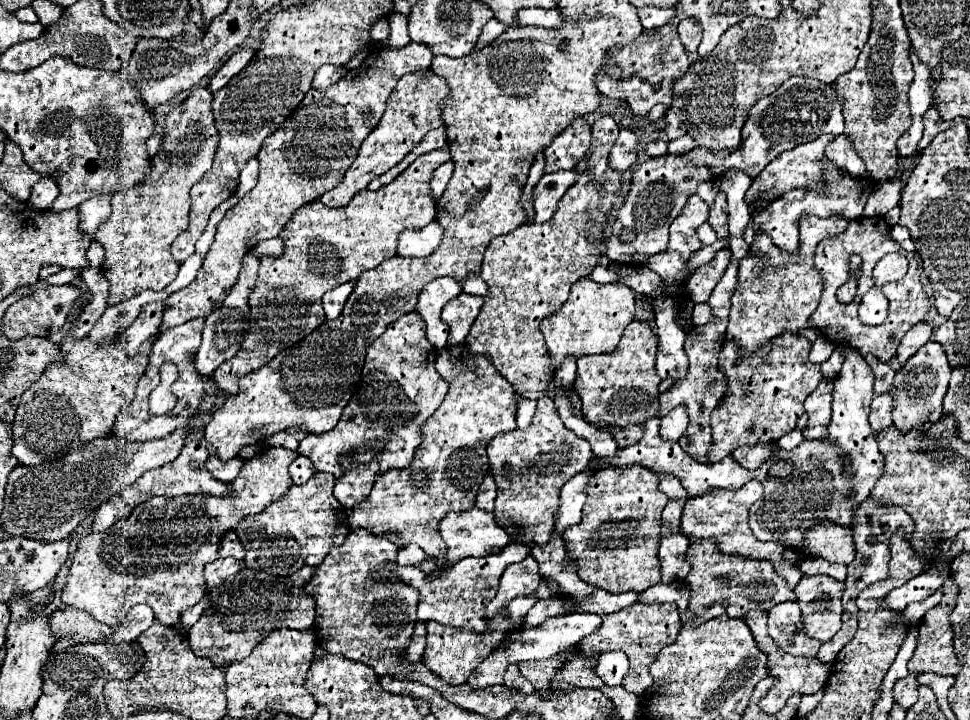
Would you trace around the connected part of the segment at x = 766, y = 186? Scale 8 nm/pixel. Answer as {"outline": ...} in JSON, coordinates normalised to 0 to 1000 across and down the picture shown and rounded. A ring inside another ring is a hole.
{"outline":[[[843,189],[837,197],[825,200],[808,214],[804,214],[802,219],[798,219],[781,247],[777,247],[773,264],[771,264],[771,283],[777,281],[777,272],[781,267],[788,267],[788,272],[792,278],[804,275],[808,267],[814,267],[816,261],[849,261],[849,253],[845,250],[845,233],[847,233],[847,219],[849,219],[849,206],[854,197],[858,197],[860,189]]]}

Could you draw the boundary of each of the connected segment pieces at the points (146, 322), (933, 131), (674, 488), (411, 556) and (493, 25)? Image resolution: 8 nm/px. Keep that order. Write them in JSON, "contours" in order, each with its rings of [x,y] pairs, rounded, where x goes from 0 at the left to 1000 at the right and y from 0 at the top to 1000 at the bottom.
{"contours":[[[[167,417],[167,419],[155,419],[155,422],[148,422],[146,425],[142,444],[130,461],[130,469],[132,469],[130,489],[132,492],[140,492],[142,489],[142,481],[151,469],[163,464],[163,453],[167,447],[167,439],[169,439],[171,428],[173,428],[173,419],[171,417]]],[[[961,150],[951,161],[951,169],[953,171],[953,181],[951,194],[948,194],[948,200],[946,200],[946,208],[948,208],[948,211],[959,200],[959,194],[961,194],[963,189],[971,183],[971,181],[975,181],[975,169],[971,169],[969,161],[967,161],[967,156],[961,153]]],[[[680,661],[680,681],[691,692],[691,694],[699,694],[705,692],[705,678],[701,678],[701,669],[695,667],[695,661]]],[[[423,756],[423,758],[416,758],[416,761],[410,764],[410,778],[408,781],[412,786],[431,786],[437,778],[441,778],[441,772],[433,761],[429,761],[427,756]]],[[[507,25],[505,31],[501,31],[501,36],[497,39],[497,47],[495,47],[495,56],[493,56],[493,61],[491,61],[491,69],[495,69],[497,61],[505,61],[505,58],[507,58],[509,53],[513,53],[522,39],[524,39],[524,33],[515,31],[515,28],[511,28],[511,25]]]]}

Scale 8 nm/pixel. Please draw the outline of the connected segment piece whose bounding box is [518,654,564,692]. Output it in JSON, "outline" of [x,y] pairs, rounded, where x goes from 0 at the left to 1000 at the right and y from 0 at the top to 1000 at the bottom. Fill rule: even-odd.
{"outline":[[[569,911],[563,917],[544,917],[544,919],[536,919],[536,933],[538,939],[542,939],[555,961],[563,961],[569,956],[569,944],[573,942],[573,936],[579,931],[581,925],[581,914]]]}

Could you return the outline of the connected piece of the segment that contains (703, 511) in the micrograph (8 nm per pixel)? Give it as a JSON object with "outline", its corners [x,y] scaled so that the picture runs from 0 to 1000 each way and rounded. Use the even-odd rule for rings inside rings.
{"outline":[[[773,667],[767,678],[763,678],[759,683],[738,681],[738,683],[726,686],[726,689],[711,692],[707,697],[705,708],[703,708],[701,736],[709,744],[711,753],[736,744],[738,753],[740,753],[740,761],[746,764],[748,769],[761,769],[761,772],[769,772],[769,775],[786,775],[786,778],[794,778],[796,783],[802,783],[802,775],[804,775],[802,792],[812,806],[812,814],[819,817],[823,811],[823,806],[827,803],[827,794],[825,794],[823,786],[808,781],[806,767],[810,764],[810,758],[804,756],[804,753],[784,753],[784,750],[779,750],[779,744],[775,742],[775,736],[771,731],[771,708],[784,689],[786,689],[786,672],[781,667]]]}

